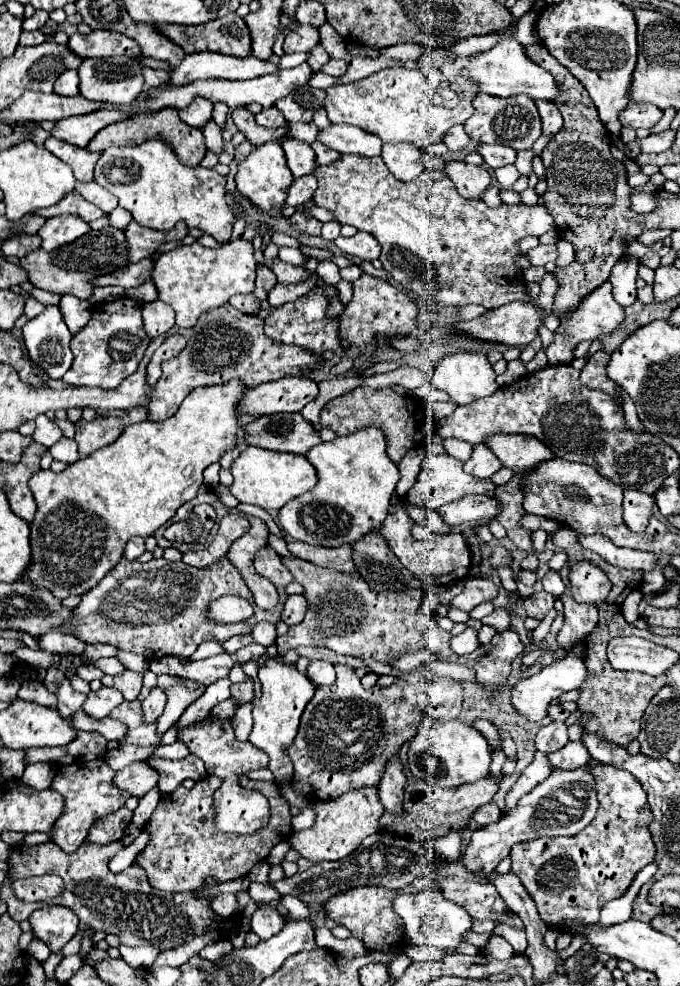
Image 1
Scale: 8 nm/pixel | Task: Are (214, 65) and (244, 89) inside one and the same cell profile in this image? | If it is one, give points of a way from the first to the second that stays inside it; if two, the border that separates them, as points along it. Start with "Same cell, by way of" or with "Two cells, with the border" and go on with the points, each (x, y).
Two cells, with the border (166, 91), (185, 87), (187, 84), (194, 84), (199, 80), (248, 80), (258, 78), (259, 76), (266, 76), (267, 74), (274, 74), (280, 69)

